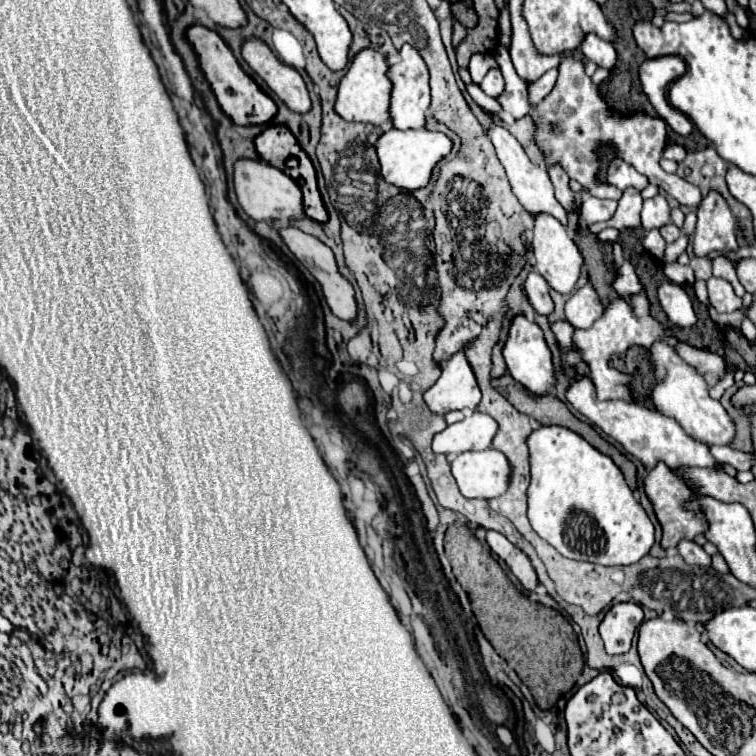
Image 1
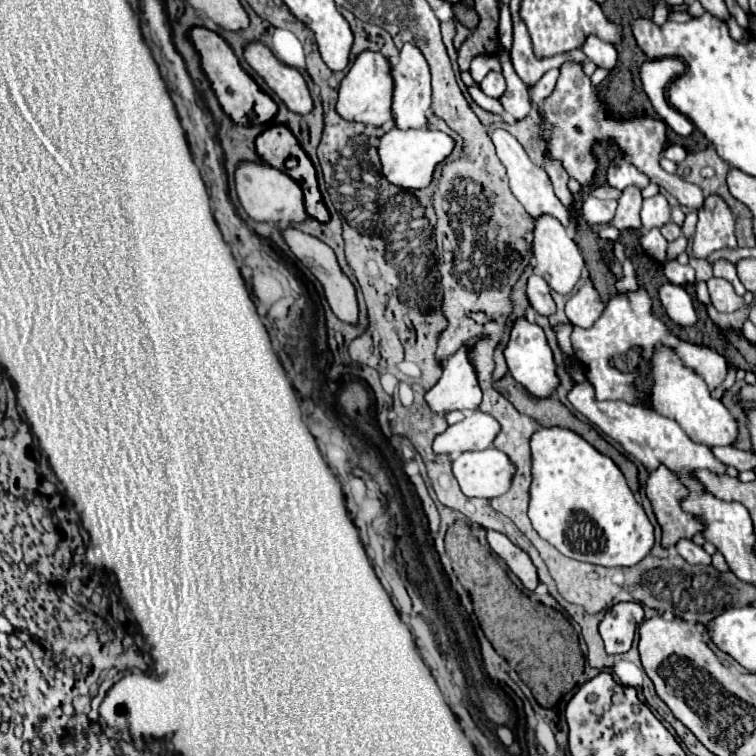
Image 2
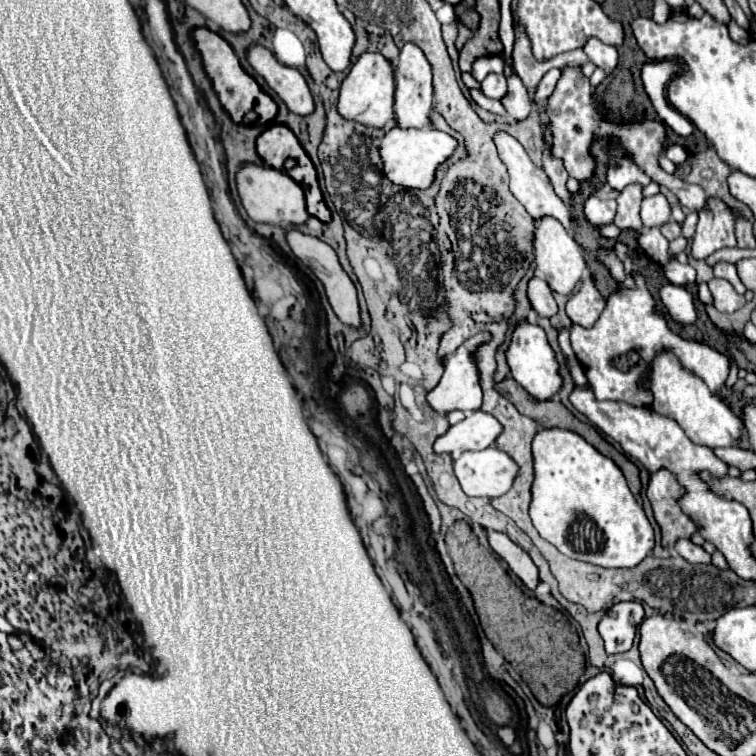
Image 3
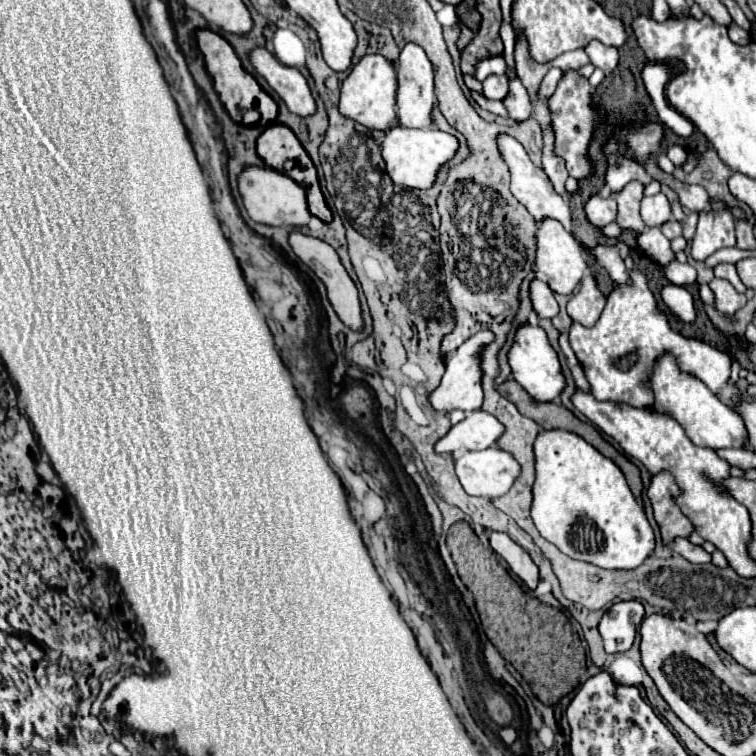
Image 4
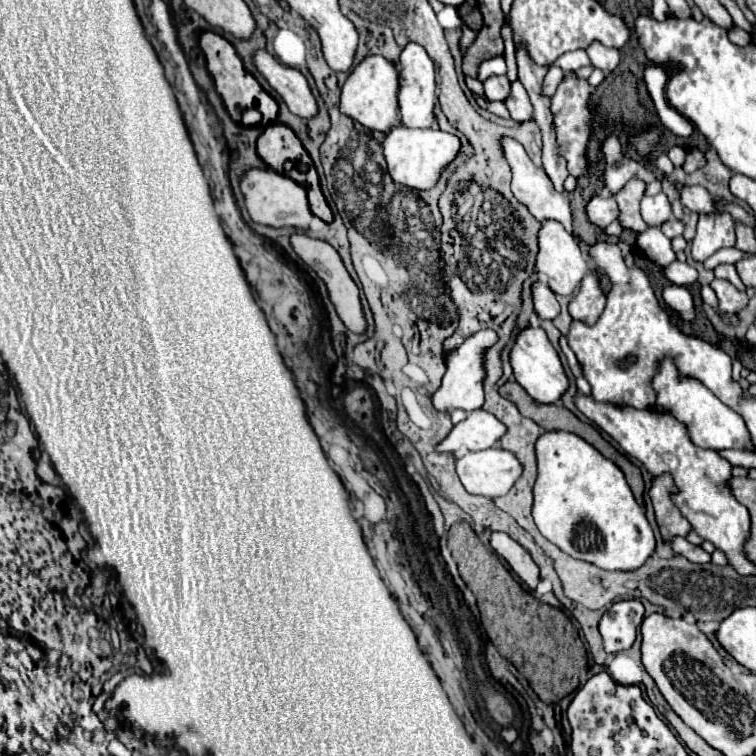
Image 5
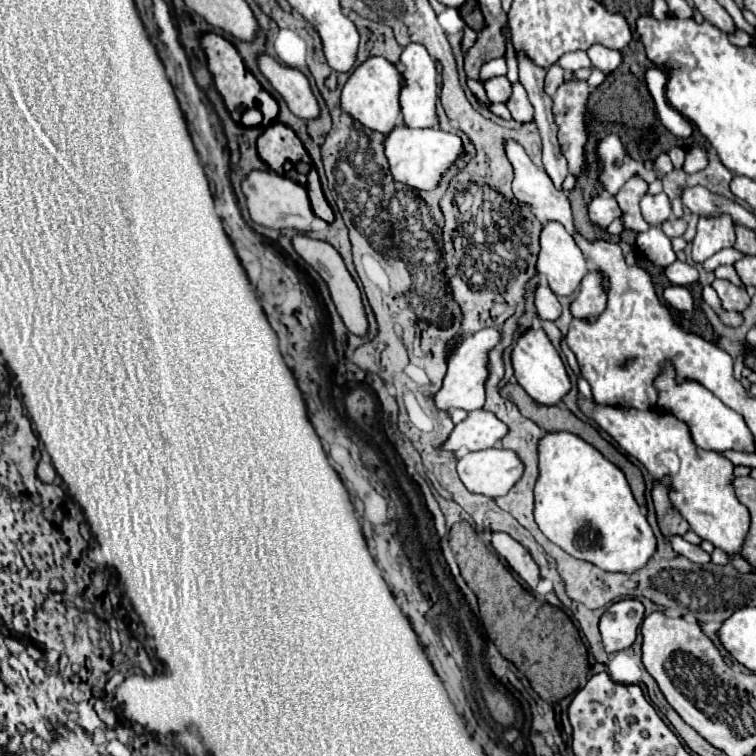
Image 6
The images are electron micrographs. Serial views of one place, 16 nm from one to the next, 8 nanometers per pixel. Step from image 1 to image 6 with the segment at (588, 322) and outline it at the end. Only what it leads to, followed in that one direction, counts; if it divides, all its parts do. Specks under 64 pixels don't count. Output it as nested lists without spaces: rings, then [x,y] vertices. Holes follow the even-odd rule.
[[[590,270],[580,284],[578,296],[572,302],[572,314],[576,318],[596,318],[600,312],[604,312],[608,294],[602,286],[604,276],[600,270]]]

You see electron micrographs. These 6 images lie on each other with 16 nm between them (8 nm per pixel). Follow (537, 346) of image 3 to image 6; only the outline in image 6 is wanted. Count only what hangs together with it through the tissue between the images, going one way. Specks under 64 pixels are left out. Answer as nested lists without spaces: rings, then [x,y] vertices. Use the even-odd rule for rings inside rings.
[[[530,328],[514,346],[512,352],[512,364],[514,364],[514,374],[518,384],[532,396],[538,404],[542,406],[558,406],[564,402],[564,396],[572,390],[570,376],[564,368],[564,362],[558,354],[558,350],[550,344],[548,336],[544,330]]]

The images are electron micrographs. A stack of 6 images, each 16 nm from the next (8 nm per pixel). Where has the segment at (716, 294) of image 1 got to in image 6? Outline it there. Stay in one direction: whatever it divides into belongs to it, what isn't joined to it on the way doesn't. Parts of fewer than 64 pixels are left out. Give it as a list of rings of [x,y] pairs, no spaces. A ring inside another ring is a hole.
[[[714,280],[712,288],[718,292],[722,306],[726,310],[746,310],[752,302],[752,298],[746,294],[744,288],[738,288],[736,284],[732,284],[728,280]]]

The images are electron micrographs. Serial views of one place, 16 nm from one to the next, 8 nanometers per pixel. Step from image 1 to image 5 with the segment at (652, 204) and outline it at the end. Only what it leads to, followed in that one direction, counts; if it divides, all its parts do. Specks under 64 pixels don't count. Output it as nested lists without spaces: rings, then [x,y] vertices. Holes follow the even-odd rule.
[[[664,192],[656,196],[644,196],[640,206],[642,206],[642,218],[648,226],[662,226],[672,216],[672,208]]]

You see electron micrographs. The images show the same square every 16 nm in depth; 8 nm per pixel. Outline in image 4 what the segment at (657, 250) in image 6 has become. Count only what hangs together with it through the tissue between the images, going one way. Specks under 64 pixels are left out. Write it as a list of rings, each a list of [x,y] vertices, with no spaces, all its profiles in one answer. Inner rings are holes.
[[[648,228],[638,236],[638,246],[644,250],[644,254],[654,260],[660,266],[670,264],[676,256],[672,254],[670,240],[658,230],[658,228]]]

